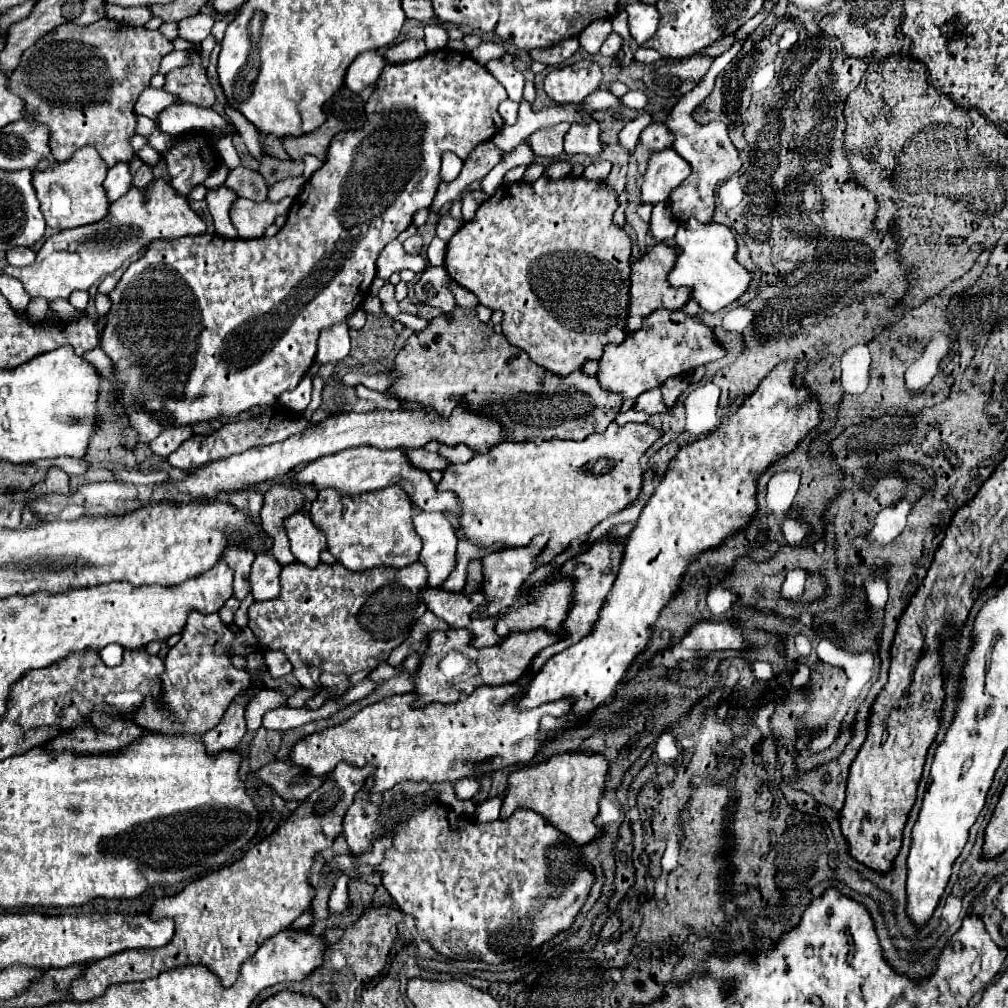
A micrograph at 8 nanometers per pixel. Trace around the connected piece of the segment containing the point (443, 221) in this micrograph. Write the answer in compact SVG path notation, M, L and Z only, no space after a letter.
M449 213L447 215L439 215L439 223L437 223L437 237L443 241L449 241L455 231L461 227L461 221L455 221Z

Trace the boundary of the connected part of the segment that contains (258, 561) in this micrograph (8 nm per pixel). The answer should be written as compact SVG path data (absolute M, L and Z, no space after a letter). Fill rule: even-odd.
M257 553L251 569L251 595L255 601L273 599L279 595L279 573L283 565L271 553Z

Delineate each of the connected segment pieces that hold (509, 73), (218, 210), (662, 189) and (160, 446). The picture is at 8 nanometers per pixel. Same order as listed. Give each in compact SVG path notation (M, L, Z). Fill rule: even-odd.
M491 59L491 61L487 61L487 69L491 71L493 77L499 79L499 83L503 83L503 87L507 89L507 93L509 93L509 97L513 101L521 101L525 77L513 63L507 65L507 63L499 61L499 59Z
M221 185L217 189L209 189L205 195L209 213L213 215L215 231L217 231L217 235L221 235L225 239L237 237L237 231L229 231L229 207L235 201L235 197L237 197L235 191L227 189L225 185Z
M675 149L653 153L641 183L641 201L649 205L667 201L669 193L679 187L687 175L691 175L691 167L675 153Z
M177 427L177 429L165 429L159 433L159 437L155 437L149 445L151 451L159 457L167 457L171 455L183 441L187 441L191 435L191 429L187 427Z

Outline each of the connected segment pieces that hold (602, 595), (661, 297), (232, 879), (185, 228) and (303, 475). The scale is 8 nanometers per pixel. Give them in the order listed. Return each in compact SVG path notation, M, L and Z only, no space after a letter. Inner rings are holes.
M619 535L601 537L601 539L597 539L597 541L593 543L593 547L591 547L587 553L581 553L581 555L577 555L577 557L573 557L571 561L565 563L565 567L561 569L563 577L571 575L571 577L575 579L575 591L573 591L575 603L573 603L573 607L571 607L571 613L569 613L567 621L563 623L563 629L567 629L567 637L565 637L563 641L559 641L559 643L547 647L547 649L543 649L543 653L539 653L539 657L535 659L535 665L531 665L531 673L519 681L519 683L525 685L525 689L529 687L527 683L539 673L541 665L543 665L549 657L553 657L553 655L557 655L559 651L563 651L563 649L575 645L577 641L581 641L583 637L587 637L587 635L591 633L591 629L595 627L595 621L599 619L599 611L601 611L601 607L603 607L607 595L611 593L613 583L615 583L615 577L617 577L617 573L619 573L619 565L621 565L621 561L623 561L623 553L625 553L625 541L627 541L627 537L619 537Z
M657 243L649 253L645 253L641 259L633 263L631 271L631 309L629 309L629 321L627 331L641 329L641 323L647 315L651 315L655 309L681 309L691 299L691 289L683 287L671 287L667 281L667 273L673 269L677 259L677 249L669 247L665 243Z
M339 763L323 781L323 797L321 791L317 791L317 799L309 795L295 811L293 815L269 837L253 845L241 861L235 861L231 865L225 865L217 871L207 873L201 879L195 879L189 883L183 891L171 897L163 897L155 901L151 909L153 919L173 919L175 921L175 937L169 945L159 947L159 949L131 949L123 953L115 953L115 957L107 957L101 961L95 961L91 967L87 967L85 975L71 985L71 999L75 1001L87 1001L91 997L99 997L105 993L107 987L117 985L117 983L127 983L127 981L143 981L149 977L157 977L159 973L173 969L175 965L207 965L211 971L215 971L220 977L225 987L233 985L238 977L240 965L251 953L255 953L271 935L279 933L287 925L291 925L301 913L305 913L315 897L315 889L309 885L309 869L313 865L313 857L331 847L337 835L343 831L343 817L347 809L351 807L355 793L363 787L365 779L375 771L375 765L367 767L355 767L349 763ZM323 801L323 811L317 811L317 805Z
M155 179L147 189L139 191L131 187L127 195L123 195L119 201L113 201L109 205L109 213L103 221L79 227L79 229L67 229L59 231L53 237L49 237L39 253L33 265L29 267L13 267L5 265L3 273L13 275L19 279L31 297L69 297L71 291L83 289L87 291L97 279L115 273L121 263L133 255L137 255L143 247L147 247L155 239L177 239L185 235L203 235L205 223L189 209L189 203L185 197L173 193L173 187L163 181Z
M359 445L353 449L343 449L333 455L325 455L297 471L297 485L309 485L309 483L315 485L319 491L325 487L335 487L337 491L349 495L401 485L403 489L407 489L407 493L411 493L411 501L415 501L415 507L423 511L451 513L457 519L463 515L463 507L455 497L455 493L437 491L437 483L431 481L429 473L423 469L415 469L403 449L377 449L373 445Z

